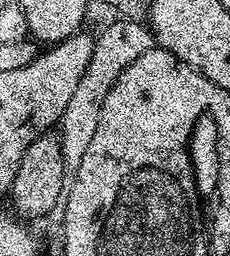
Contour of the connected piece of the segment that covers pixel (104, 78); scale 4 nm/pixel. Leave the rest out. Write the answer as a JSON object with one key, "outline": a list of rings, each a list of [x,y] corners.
{"outline":[[[113,20],[117,21],[111,22],[101,34],[96,34],[93,42],[93,58],[89,60],[87,71],[83,79],[79,79],[79,87],[75,87],[67,103],[67,111],[63,111],[59,122],[59,136],[65,164],[62,198],[71,195],[71,183],[75,183],[75,171],[79,171],[79,163],[83,160],[83,154],[87,152],[87,147],[91,144],[92,137],[95,136],[95,123],[103,107],[103,99],[107,91],[111,91],[115,79],[119,79],[119,75],[123,75],[123,71],[127,71],[127,67],[131,67],[131,63],[135,63],[139,55],[155,47],[153,31],[145,21]]]}

